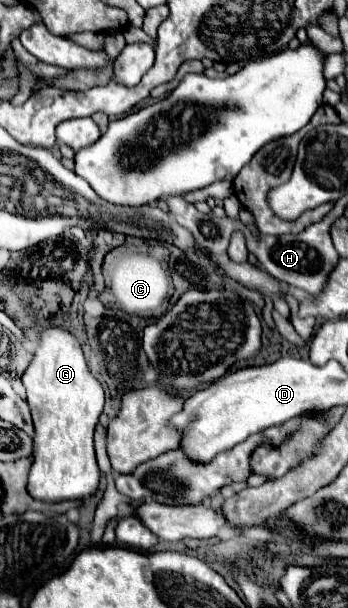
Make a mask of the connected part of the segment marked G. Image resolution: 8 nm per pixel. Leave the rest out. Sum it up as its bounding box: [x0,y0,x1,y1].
[23,327,105,503]

